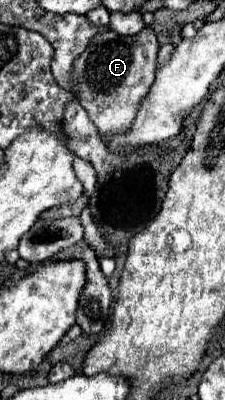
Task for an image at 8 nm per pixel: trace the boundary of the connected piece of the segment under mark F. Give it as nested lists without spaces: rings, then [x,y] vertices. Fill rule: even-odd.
[[[150,26],[136,36],[122,36],[120,42],[112,42],[112,34],[102,32],[94,36],[84,54],[74,62],[74,74],[78,78],[78,100],[86,108],[90,120],[106,140],[110,134],[130,128],[140,100],[146,96],[150,82],[154,82],[158,58],[158,40]]]

